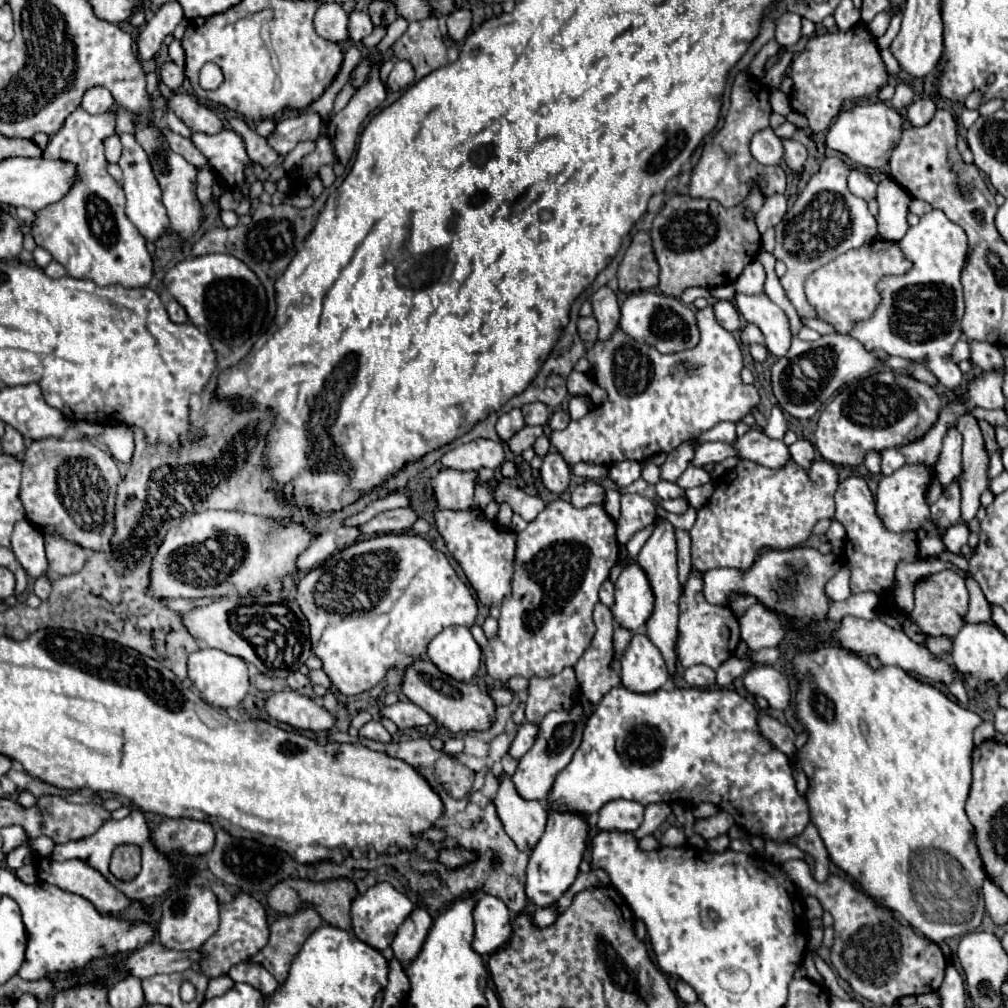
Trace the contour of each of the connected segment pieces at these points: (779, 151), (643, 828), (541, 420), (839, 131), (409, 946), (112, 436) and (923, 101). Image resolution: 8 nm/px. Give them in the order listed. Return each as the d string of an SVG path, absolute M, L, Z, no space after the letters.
M765 128L753 136L751 154L759 164L777 166L783 162L783 140L771 128Z
M659 802L659 804L647 804L645 806L645 820L643 824L635 830L635 838L641 840L643 836L655 832L659 828L659 824L671 814L671 808L667 802Z
M531 402L531 404L523 406L521 412L525 416L525 424L531 424L531 426L535 426L535 424L545 426L549 422L549 416L551 416L549 406L543 402Z
M883 102L877 104L863 104L853 106L837 116L833 126L827 132L827 148L841 152L847 156L855 166L867 168L869 172L883 170L891 158L891 150L899 144L903 134L903 118L895 108L885 106Z
M415 908L411 916L399 926L399 932L391 944L395 958L407 966L415 960L415 956L421 952L421 946L429 934L433 920L427 914L425 908Z
M123 424L105 426L103 440L109 446L115 460L131 462L135 452L135 440L133 440L133 430L129 426L123 426Z
M923 96L923 98L917 98L909 104L907 108L907 120L913 124L913 126L925 126L933 114L935 114L937 106L935 102L929 98L929 96Z

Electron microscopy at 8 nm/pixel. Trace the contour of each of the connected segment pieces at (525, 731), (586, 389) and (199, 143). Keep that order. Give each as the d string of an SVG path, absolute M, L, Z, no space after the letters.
M531 722L521 724L519 730L517 730L517 734L515 734L515 738L513 738L513 742L511 742L511 746L509 746L507 754L511 758L519 760L533 746L535 736L537 736L537 724L531 724Z
M575 370L569 374L567 390L569 390L571 396L585 398L585 396L589 396L591 388L593 388L593 380L587 374L581 374L581 372L575 372Z
M227 128L213 136L195 132L191 140L209 160L209 166L219 174L227 188L231 190L245 188L245 170L247 166L253 166L253 162L249 160L245 142L237 132Z

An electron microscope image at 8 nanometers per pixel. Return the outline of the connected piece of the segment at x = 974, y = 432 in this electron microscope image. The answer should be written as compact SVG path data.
M973 414L959 418L957 430L963 434L963 476L961 476L961 518L971 522L979 510L979 496L987 490L989 454L985 450L979 424Z

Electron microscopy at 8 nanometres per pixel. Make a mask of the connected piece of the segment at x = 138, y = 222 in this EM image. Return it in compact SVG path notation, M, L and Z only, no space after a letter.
M121 134L121 142L123 142L123 156L119 160L119 168L123 170L125 196L127 196L127 216L137 226L137 230L143 234L143 238L157 240L159 236L165 234L167 224L169 224L167 214L165 214L165 206L161 204L161 188L159 188L153 168L149 164L147 152L139 146L139 142L135 142L135 136Z

